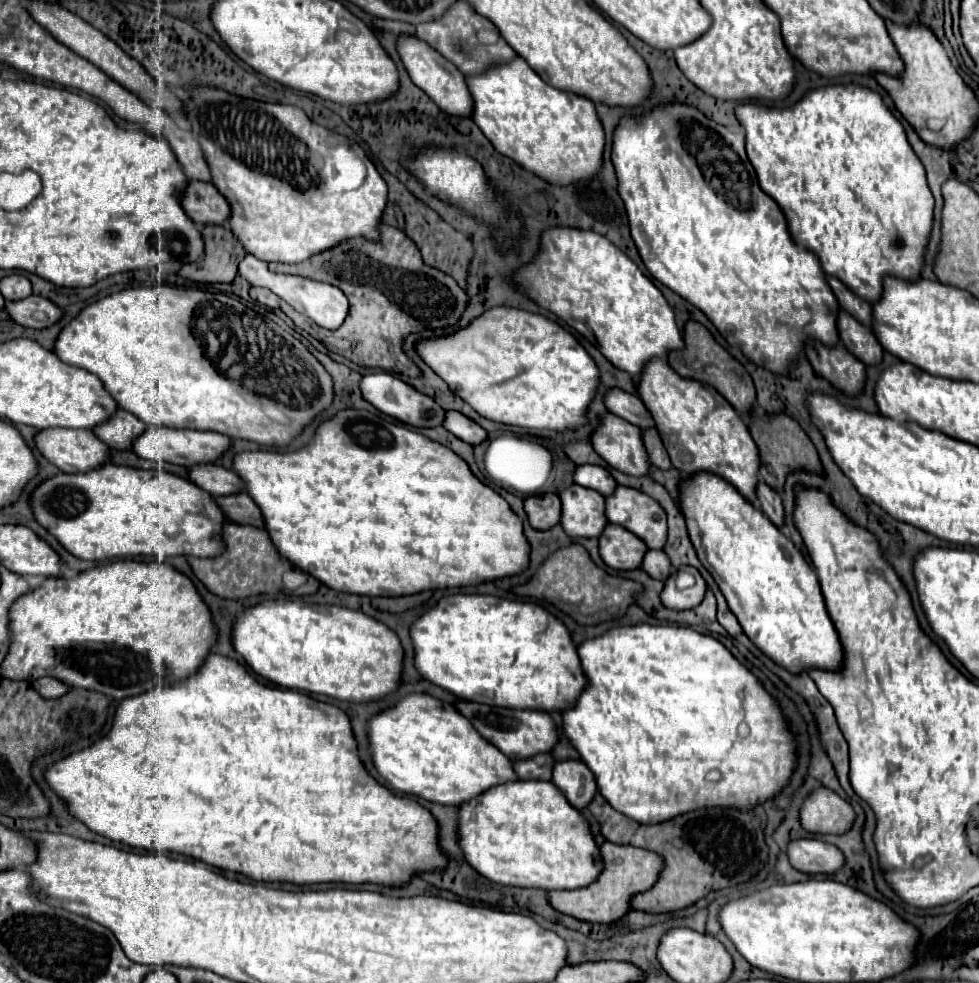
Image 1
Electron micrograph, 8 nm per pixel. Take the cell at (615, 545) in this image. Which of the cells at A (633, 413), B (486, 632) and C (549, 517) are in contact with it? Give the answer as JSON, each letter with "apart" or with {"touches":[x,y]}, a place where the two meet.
{"A":"apart","B":"apart","C":"apart"}

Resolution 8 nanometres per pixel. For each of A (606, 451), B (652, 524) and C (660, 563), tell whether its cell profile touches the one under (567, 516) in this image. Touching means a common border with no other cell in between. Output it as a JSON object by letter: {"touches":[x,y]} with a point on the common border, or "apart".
{"A":"apart","B":{"touches":[604,511]},"C":"apart"}

